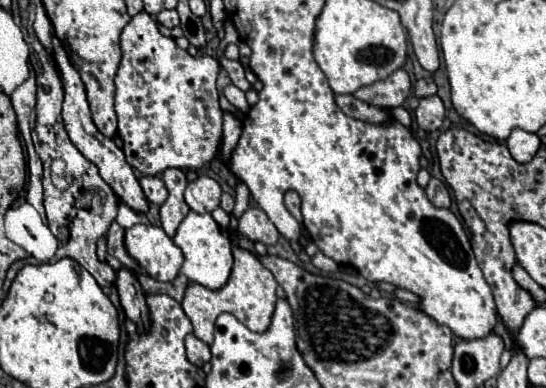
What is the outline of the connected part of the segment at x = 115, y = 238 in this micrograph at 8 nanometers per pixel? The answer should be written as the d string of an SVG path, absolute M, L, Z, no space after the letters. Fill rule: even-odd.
M113 222L111 228L109 228L109 232L107 232L107 252L109 252L111 256L115 256L125 268L135 270L135 272L141 272L141 270L139 270L139 264L137 264L137 262L127 254L127 250L125 250L123 228L121 228L117 222Z

